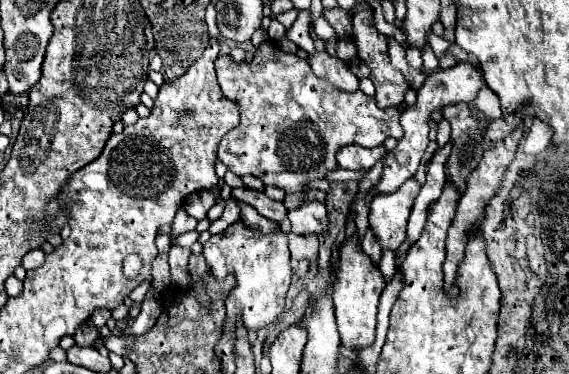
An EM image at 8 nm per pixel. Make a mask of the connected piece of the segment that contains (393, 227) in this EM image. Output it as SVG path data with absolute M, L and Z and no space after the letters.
M410 179L398 191L376 195L370 203L370 229L382 251L396 253L406 241L406 223L420 185Z

